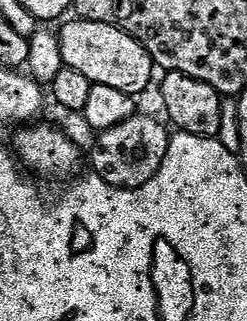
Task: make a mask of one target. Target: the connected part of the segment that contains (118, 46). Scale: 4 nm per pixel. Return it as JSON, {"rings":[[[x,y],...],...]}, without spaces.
{"rings":[[[70,19],[66,23],[63,29],[57,30],[65,68],[80,71],[80,75],[84,75],[84,79],[88,79],[91,85],[116,87],[116,91],[124,91],[132,98],[147,86],[155,63],[139,41],[132,39],[132,35],[108,23],[81,19]]]}

